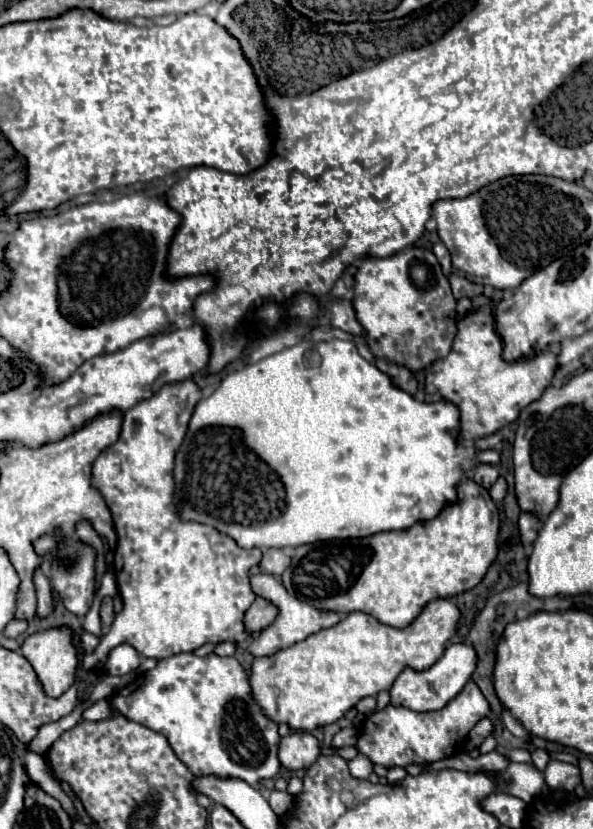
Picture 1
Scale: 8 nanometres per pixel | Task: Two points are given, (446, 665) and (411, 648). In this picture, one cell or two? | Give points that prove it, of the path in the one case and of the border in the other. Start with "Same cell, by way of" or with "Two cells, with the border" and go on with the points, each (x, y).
Two cells, with the border (389, 691), (396, 677), (405, 668), (422, 672), (432, 667), (442, 657), (449, 643)

